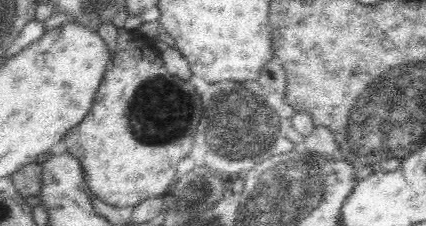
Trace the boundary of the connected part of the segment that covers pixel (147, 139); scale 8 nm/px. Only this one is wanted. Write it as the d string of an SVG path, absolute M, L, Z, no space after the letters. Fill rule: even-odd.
M120 28L118 30L116 54L111 61L110 68L104 72L99 88L95 90L95 98L91 102L91 108L87 110L87 114L85 114L85 117L83 117L83 120L77 126L73 126L73 128L67 131L62 141L66 144L67 152L73 155L79 161L79 165L82 166L83 180L87 183L87 187L89 187L92 194L98 196L103 202L112 204L118 208L125 208L125 206L134 207L146 198L164 195L169 185L177 179L177 164L179 164L179 160L190 154L202 114L202 95L197 93L195 86L192 86L189 81L179 79L179 77L168 72L161 57L155 55L155 51L151 52L150 39L138 32L126 31L124 28Z

